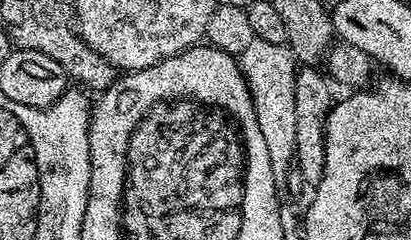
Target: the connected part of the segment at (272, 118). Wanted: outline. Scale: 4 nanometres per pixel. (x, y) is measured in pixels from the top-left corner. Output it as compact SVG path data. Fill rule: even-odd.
M255 38L249 41L245 53L237 56L237 62L247 77L247 86L251 89L257 125L261 125L261 137L265 137L265 145L269 148L269 161L275 172L283 173L287 166L295 163L297 141L297 112L293 106L297 70L295 55L286 45L273 45L270 41Z

